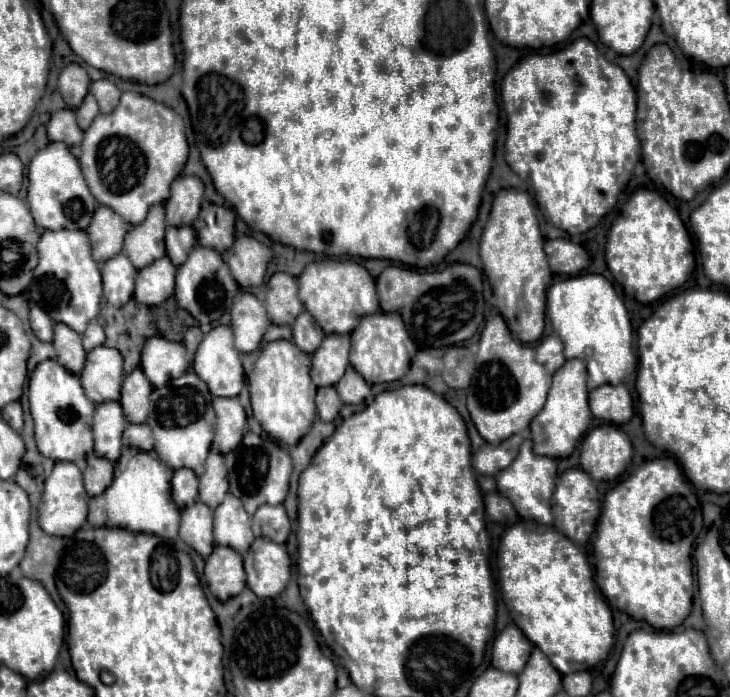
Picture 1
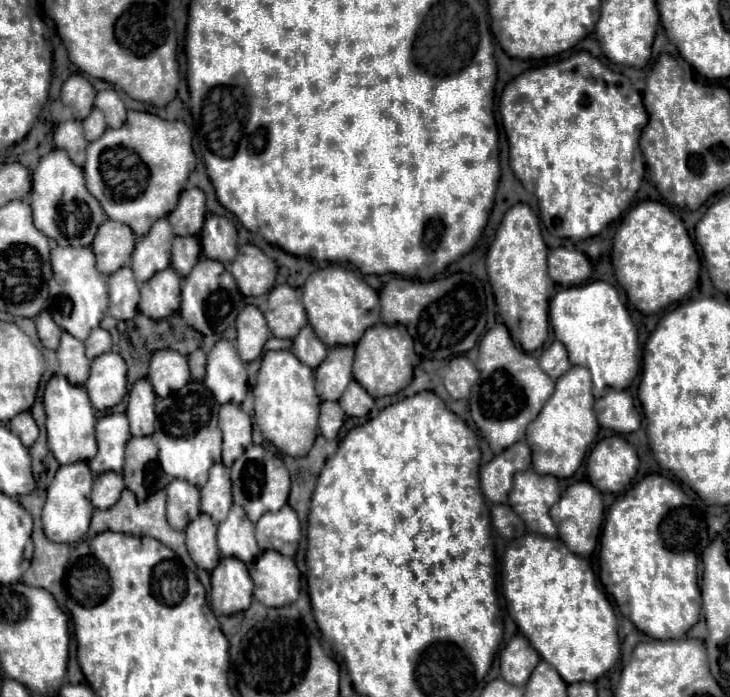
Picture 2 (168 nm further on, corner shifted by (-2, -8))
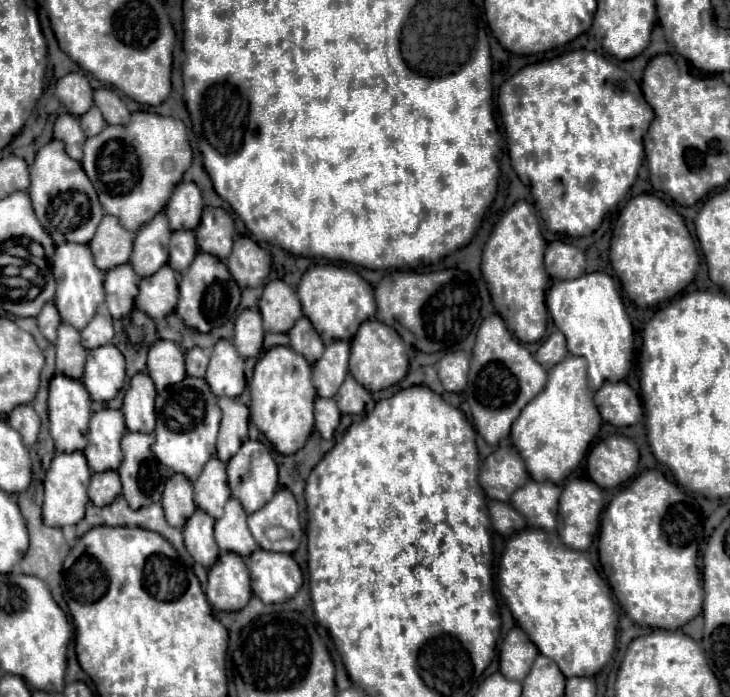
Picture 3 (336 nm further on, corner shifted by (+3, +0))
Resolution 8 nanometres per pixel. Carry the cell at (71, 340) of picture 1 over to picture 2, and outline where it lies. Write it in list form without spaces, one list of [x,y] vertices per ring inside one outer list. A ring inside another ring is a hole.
[[[63,332],[61,344],[57,348],[57,360],[59,360],[59,372],[65,376],[71,384],[85,384],[89,376],[91,360],[85,356],[85,346],[81,340],[73,338],[69,332]]]

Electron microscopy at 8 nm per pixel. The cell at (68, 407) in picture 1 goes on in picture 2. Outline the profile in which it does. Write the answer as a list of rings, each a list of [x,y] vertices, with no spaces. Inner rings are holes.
[[[53,376],[43,394],[45,414],[47,414],[47,442],[59,464],[73,464],[79,460],[89,460],[97,452],[95,444],[95,412],[89,402],[87,390],[83,386],[73,386],[63,376]]]

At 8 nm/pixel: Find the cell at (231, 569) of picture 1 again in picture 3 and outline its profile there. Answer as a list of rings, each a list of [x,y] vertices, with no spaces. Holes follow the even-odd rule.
[[[234,552],[220,554],[214,568],[208,572],[206,598],[214,610],[242,610],[250,600],[250,574],[242,558]]]

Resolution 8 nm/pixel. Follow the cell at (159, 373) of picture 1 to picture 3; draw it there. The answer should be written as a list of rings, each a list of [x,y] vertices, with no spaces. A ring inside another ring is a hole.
[[[158,340],[148,350],[148,374],[156,384],[156,390],[162,390],[170,384],[184,380],[184,352],[178,344],[170,340]]]

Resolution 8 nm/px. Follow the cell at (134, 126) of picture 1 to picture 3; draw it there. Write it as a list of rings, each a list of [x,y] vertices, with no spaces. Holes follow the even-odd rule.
[[[134,112],[126,126],[106,126],[84,144],[82,168],[98,190],[106,214],[118,216],[124,228],[136,232],[164,210],[174,186],[192,162],[186,126],[182,120],[152,112]]]

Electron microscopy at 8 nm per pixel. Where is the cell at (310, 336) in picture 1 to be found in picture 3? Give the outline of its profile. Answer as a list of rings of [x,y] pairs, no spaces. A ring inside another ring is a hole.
[[[300,318],[300,320],[294,324],[294,328],[288,332],[288,336],[290,336],[290,346],[292,346],[298,354],[302,354],[310,364],[312,364],[314,360],[318,360],[318,356],[322,356],[324,344],[322,344],[318,332],[314,332],[310,320]]]

